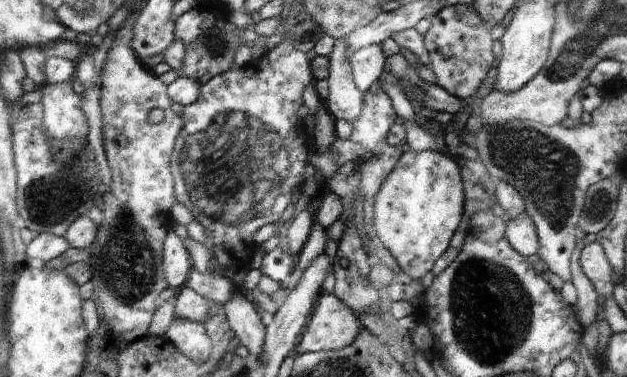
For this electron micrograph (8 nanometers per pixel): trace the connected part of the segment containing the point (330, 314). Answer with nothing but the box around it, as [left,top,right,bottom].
[294,292,364,355]

